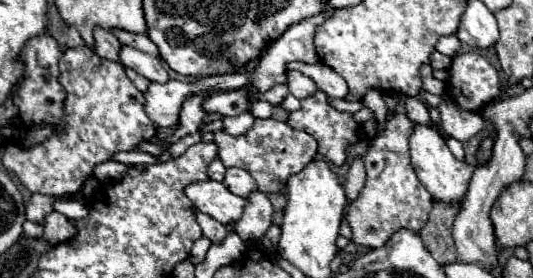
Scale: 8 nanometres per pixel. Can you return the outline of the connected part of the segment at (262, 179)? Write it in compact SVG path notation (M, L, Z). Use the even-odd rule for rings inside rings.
M272 118L256 120L254 126L242 136L230 136L222 130L216 130L214 144L218 146L220 162L226 168L238 166L250 172L250 176L256 180L258 190L262 192L286 190L286 178L290 174L300 172L316 156L316 148L318 148L316 140L310 134L294 130L286 122L278 122Z

